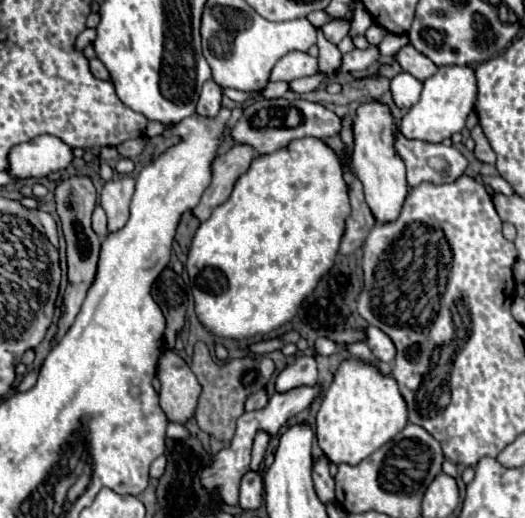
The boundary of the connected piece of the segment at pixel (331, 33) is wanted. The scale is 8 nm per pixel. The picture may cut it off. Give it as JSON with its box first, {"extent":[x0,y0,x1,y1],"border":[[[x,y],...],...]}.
{"extent":[321,19,349,45],"border":[[[333,19],[333,21],[325,23],[325,25],[321,27],[321,31],[323,31],[323,35],[325,35],[331,43],[337,45],[337,43],[349,33],[349,21],[347,21],[347,19]]]}

